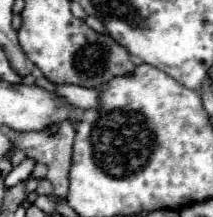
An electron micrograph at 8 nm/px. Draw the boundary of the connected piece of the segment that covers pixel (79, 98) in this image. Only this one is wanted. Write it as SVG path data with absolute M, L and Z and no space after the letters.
M45 77L37 79L35 85L63 95L69 103L73 103L79 109L91 109L101 99L101 91L99 89L87 89L87 87L79 87L79 85L53 85Z

